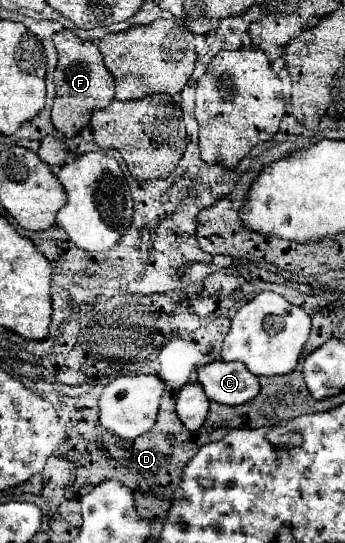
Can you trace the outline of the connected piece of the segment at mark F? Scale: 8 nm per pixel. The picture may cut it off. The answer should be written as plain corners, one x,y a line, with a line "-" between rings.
72,30
54,34
54,46
58,50
58,66
54,72
56,98
52,106
52,124
60,134
70,138
90,124
94,110
106,108
114,100
114,78
106,70
98,46
90,40
80,40

